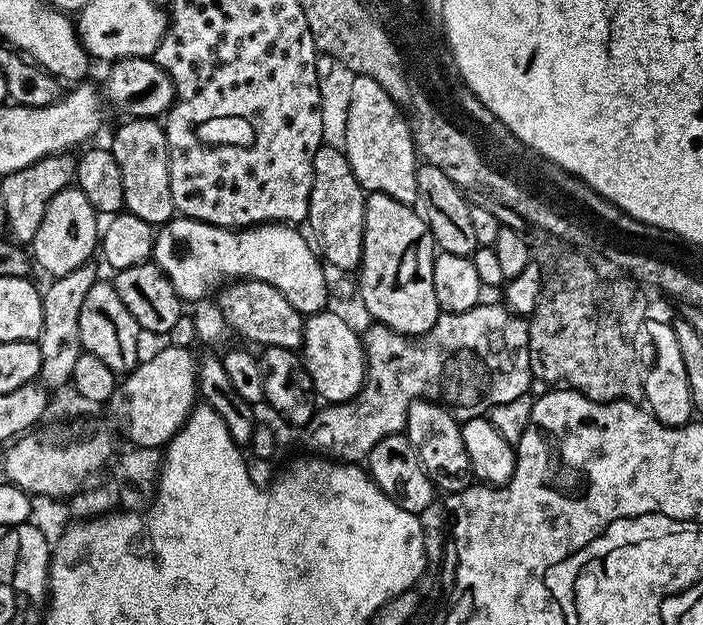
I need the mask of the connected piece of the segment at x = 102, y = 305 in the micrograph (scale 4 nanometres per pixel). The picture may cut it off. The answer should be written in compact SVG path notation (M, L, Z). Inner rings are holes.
M97 282L86 293L83 299L81 314L78 317L79 333L81 334L81 349L101 362L106 362L110 370L117 374L127 374L137 365L136 351L138 350L138 334L140 327L126 310L122 298L118 298L118 290L115 283Z

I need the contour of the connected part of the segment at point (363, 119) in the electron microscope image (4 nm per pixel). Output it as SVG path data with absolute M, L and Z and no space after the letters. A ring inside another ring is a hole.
M355 75L343 152L354 176L367 193L384 193L403 204L415 205L419 201L416 178L418 153L412 138L411 123L401 112L401 107L394 103L378 82Z

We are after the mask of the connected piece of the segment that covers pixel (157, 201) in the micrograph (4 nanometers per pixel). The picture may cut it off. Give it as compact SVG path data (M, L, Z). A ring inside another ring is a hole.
M128 118L125 124L112 136L110 151L122 170L122 190L124 191L124 208L130 214L142 218L142 222L153 226L168 223L173 219L174 209L170 194L170 170L168 169L168 135L164 133L164 124L156 118Z

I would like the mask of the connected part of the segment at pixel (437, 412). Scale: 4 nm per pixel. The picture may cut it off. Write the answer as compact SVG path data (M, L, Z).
M415 400L408 411L406 435L408 441L418 450L422 466L437 489L444 494L461 492L473 487L474 477L470 466L470 454L466 454L466 442L462 442L461 421L452 415L443 403L434 400Z

